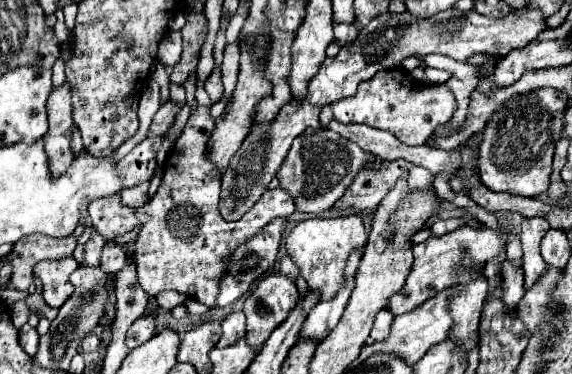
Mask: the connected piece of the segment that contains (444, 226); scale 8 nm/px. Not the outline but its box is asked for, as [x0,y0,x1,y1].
[429,218,481,236]

